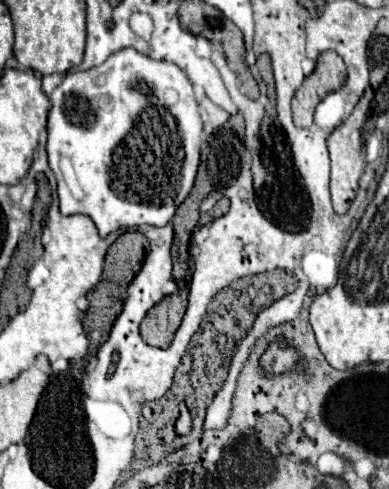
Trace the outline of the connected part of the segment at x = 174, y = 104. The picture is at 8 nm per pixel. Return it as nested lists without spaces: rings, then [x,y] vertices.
[[[124,48],[116,54],[112,54],[104,64],[90,68],[90,70],[82,70],[82,72],[68,72],[62,80],[62,84],[50,94],[50,116],[48,116],[48,160],[50,160],[50,168],[56,176],[58,182],[58,198],[60,198],[60,212],[64,216],[72,216],[72,214],[84,214],[90,216],[90,220],[96,224],[98,234],[102,238],[106,238],[112,232],[124,232],[124,230],[132,230],[138,228],[142,224],[150,224],[150,226],[166,226],[176,208],[186,200],[186,196],[192,190],[194,178],[196,178],[196,170],[200,164],[200,142],[202,142],[202,120],[200,120],[200,112],[198,112],[198,102],[194,98],[192,92],[192,84],[188,80],[188,76],[170,62],[162,62],[162,60],[154,60],[150,56],[144,56],[140,52],[136,52],[134,48]]]

